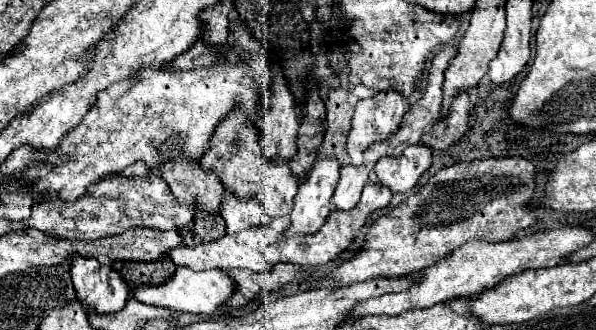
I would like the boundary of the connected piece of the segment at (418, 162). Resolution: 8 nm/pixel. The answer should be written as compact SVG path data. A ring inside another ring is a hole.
M410 145L402 157L384 159L376 163L378 183L394 193L408 193L416 187L418 179L432 165L432 149L426 145Z

